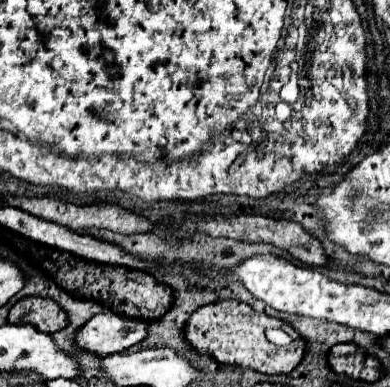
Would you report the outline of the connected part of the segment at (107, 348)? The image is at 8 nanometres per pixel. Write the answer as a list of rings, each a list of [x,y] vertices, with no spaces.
[[[101,312],[93,316],[75,338],[75,344],[97,352],[101,356],[123,352],[147,338],[147,324],[139,318],[125,318],[123,314]]]

